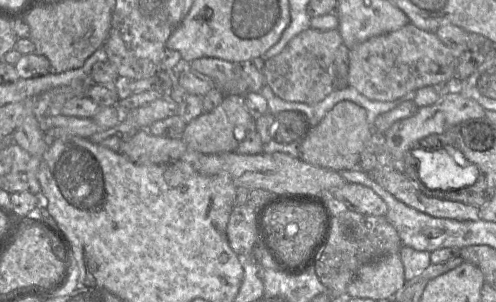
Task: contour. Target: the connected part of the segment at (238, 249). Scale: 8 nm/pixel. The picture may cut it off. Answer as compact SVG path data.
M247 204L235 205L226 228L228 243L237 255L249 255L256 241L256 210Z

